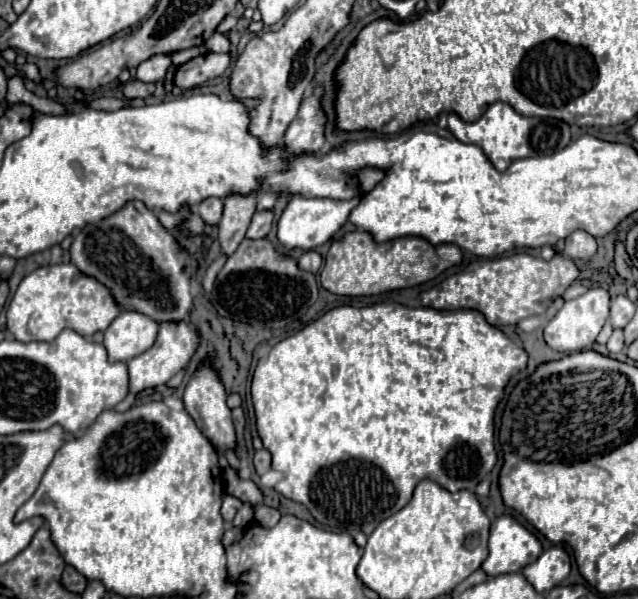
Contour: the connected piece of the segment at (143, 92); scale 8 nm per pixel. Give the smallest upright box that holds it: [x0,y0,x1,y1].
[124,79,154,99]

